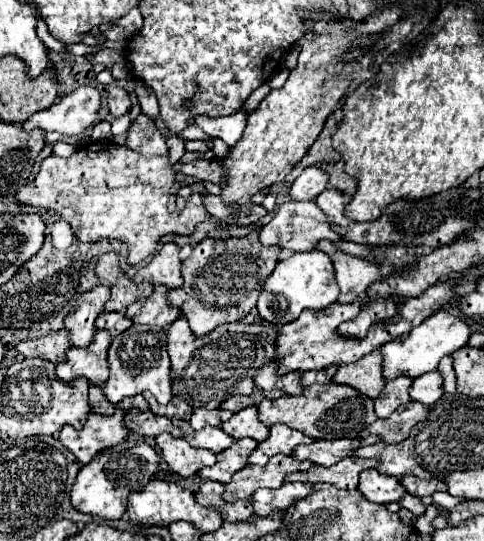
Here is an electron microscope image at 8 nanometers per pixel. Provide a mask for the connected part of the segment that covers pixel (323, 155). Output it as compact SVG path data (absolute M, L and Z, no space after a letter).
M329 115L321 135L313 143L313 147L305 153L305 157L301 159L301 167L313 167L313 165L319 165L319 163L337 163L341 159L341 155L335 153L333 147L331 147L331 137L335 133L335 125L337 125L335 115Z

